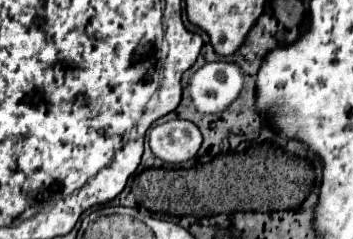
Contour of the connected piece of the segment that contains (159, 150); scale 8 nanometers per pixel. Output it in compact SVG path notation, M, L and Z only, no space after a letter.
M172 119L152 127L150 131L150 149L152 153L170 163L180 165L196 157L202 145L202 133L194 123Z

